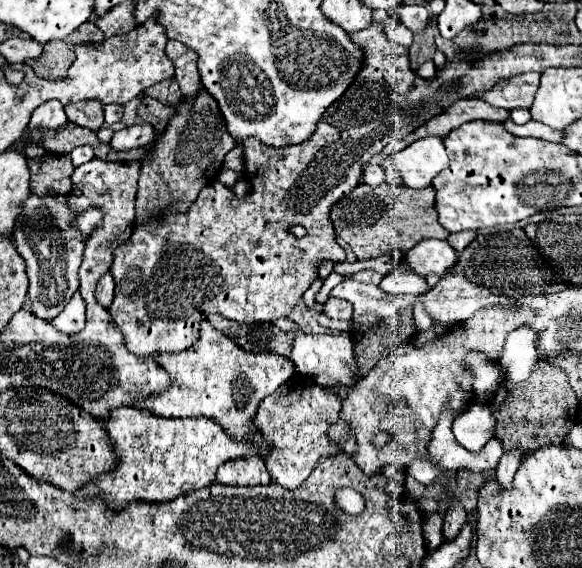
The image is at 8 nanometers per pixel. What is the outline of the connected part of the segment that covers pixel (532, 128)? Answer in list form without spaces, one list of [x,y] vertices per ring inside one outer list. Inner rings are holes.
[[[510,118],[502,121],[506,130],[515,136],[520,137],[534,137],[546,141],[560,143],[561,132],[553,130],[547,125],[541,124],[534,120],[530,120],[524,125],[515,124]]]

